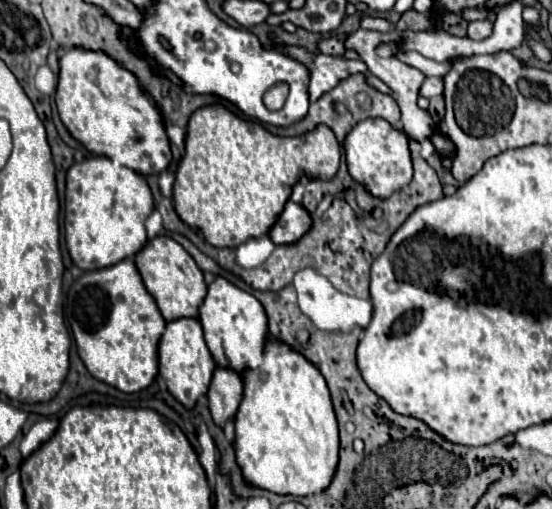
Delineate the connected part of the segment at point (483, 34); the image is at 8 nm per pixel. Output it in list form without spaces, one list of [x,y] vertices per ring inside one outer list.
[[[487,19],[482,24],[468,24],[467,26],[467,33],[474,33],[476,37],[480,37],[481,39],[489,37],[492,31],[493,23]]]

